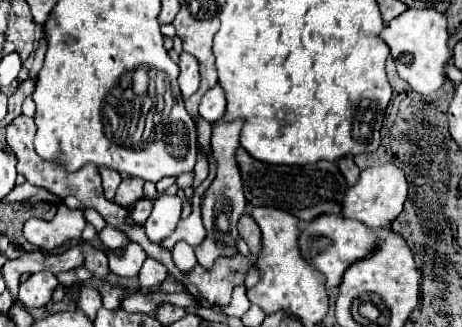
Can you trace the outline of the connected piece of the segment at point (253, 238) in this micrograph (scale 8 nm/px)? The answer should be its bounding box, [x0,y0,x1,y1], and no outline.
[237,214,263,256]

